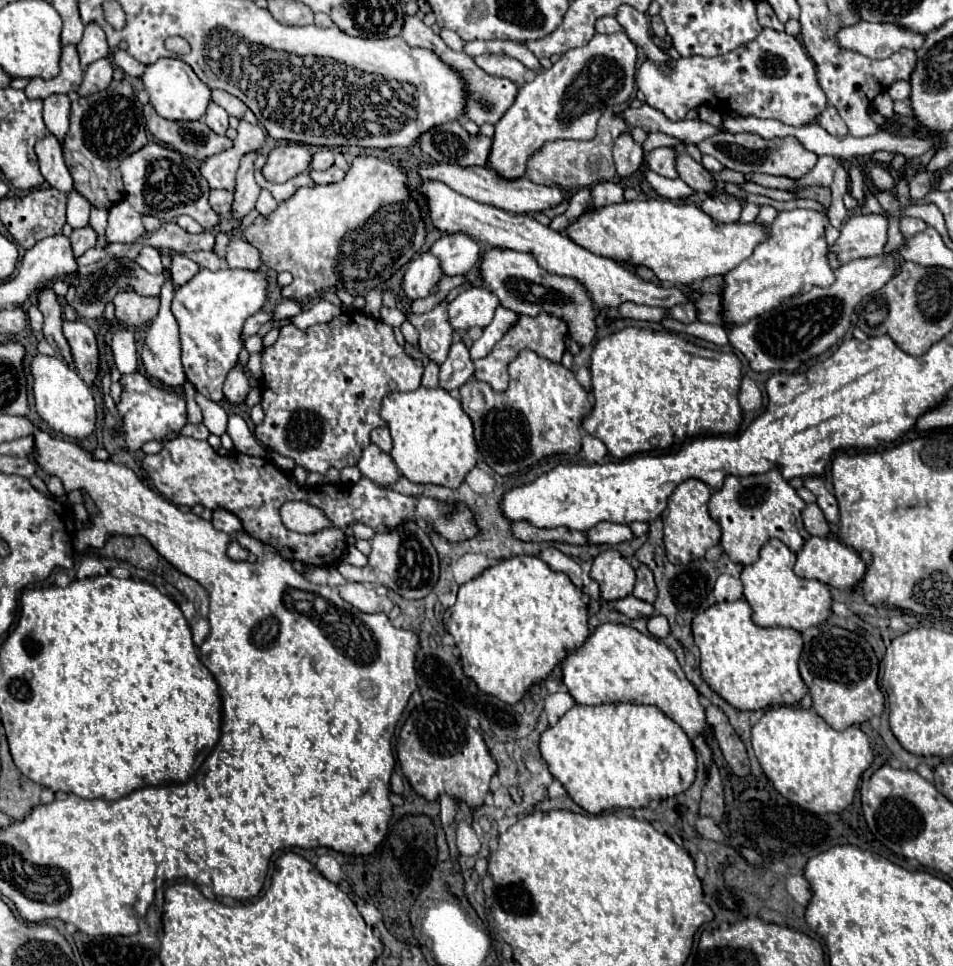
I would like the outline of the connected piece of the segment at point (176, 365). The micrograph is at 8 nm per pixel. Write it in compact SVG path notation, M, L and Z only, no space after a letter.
M168 281L164 287L162 287L162 293L160 293L160 311L158 315L152 319L148 331L146 331L146 341L144 341L144 351L142 351L142 361L144 361L144 367L146 371L162 381L164 385L170 385L170 387L182 387L184 385L184 369L182 369L182 361L180 361L180 337L178 337L178 323L172 315L172 297L174 297L174 287L172 283Z

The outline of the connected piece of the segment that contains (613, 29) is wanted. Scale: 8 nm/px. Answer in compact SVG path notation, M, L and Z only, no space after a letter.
M606 15L606 17L602 17L602 19L596 19L594 29L596 29L598 33L608 33L608 35L622 31L620 23L618 23L614 17L610 17L610 15Z

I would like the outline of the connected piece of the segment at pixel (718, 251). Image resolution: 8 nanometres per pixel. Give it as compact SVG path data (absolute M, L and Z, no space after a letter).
M648 199L648 201L630 201L606 205L594 211L586 211L580 215L570 227L568 237L578 245L594 251L596 255L610 255L610 259L618 259L628 265L644 265L654 271L660 281L684 287L694 285L696 281L708 279L710 275L726 275L738 263L748 259L754 247L766 241L766 225L758 223L714 223L710 215L706 215L696 205L676 205L670 199Z

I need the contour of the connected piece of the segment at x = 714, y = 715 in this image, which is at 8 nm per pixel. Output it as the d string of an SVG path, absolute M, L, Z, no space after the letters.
M710 705L706 709L706 721L712 727L716 741L722 749L722 755L728 763L728 767L738 775L738 777L746 777L750 773L750 765L748 765L748 755L744 749L744 743L740 741L740 737L734 733L732 725L728 723L728 717L724 715L724 711L716 705Z

